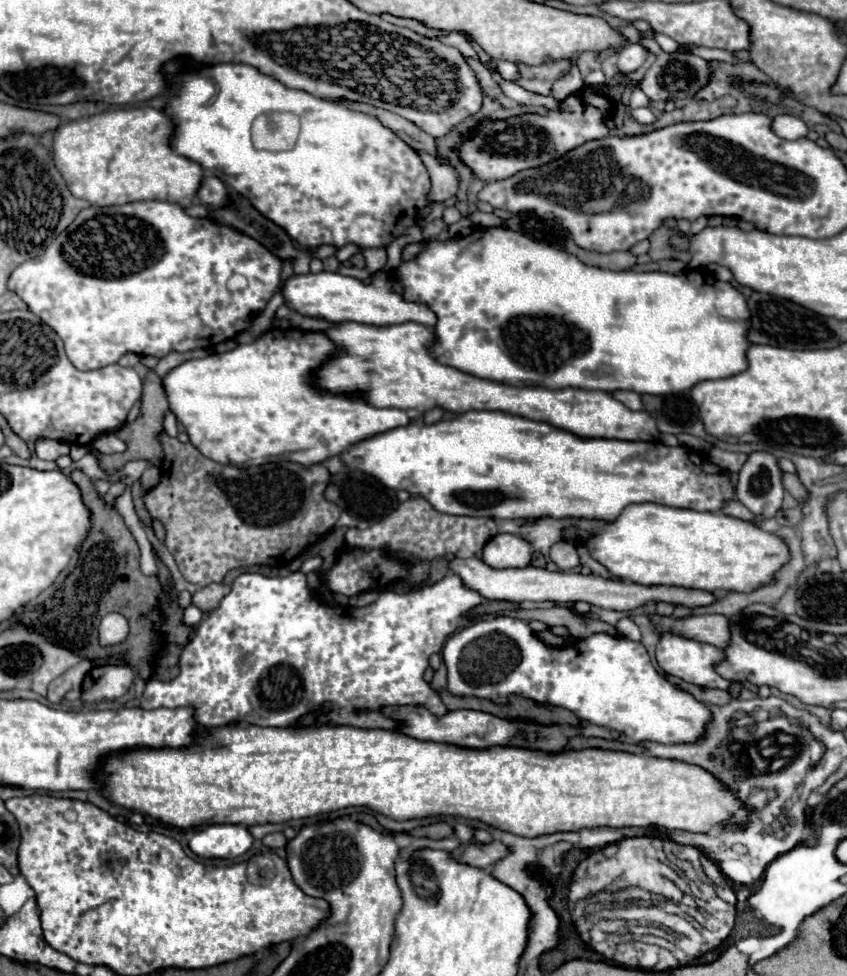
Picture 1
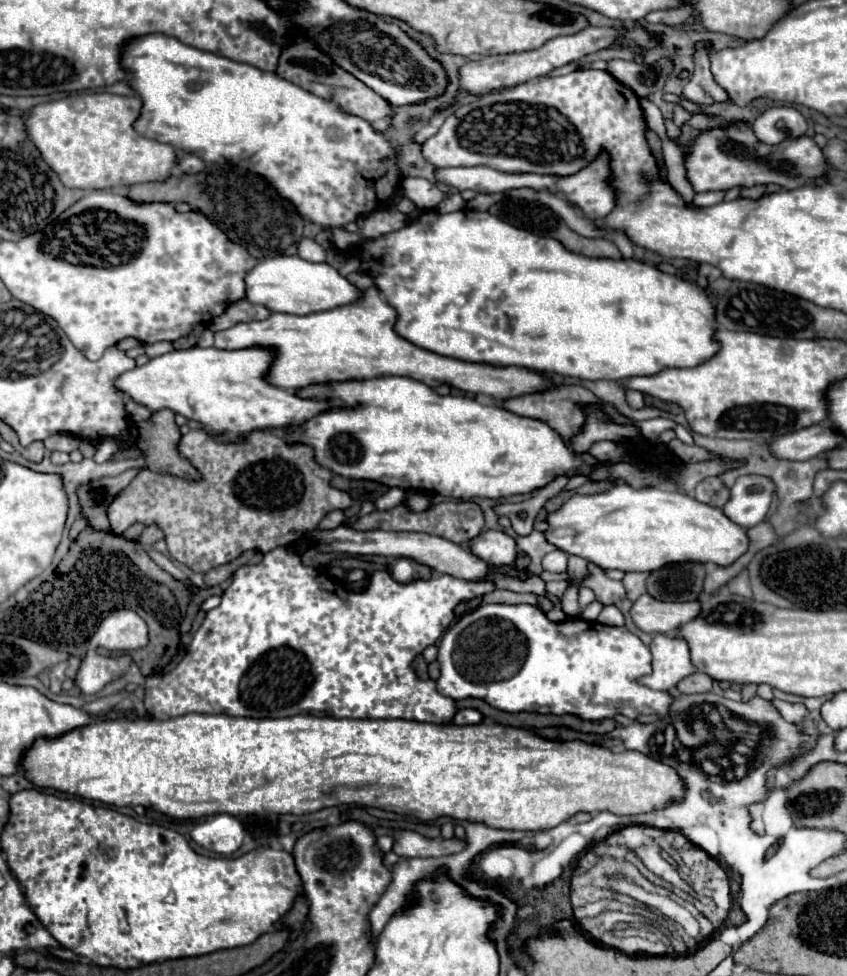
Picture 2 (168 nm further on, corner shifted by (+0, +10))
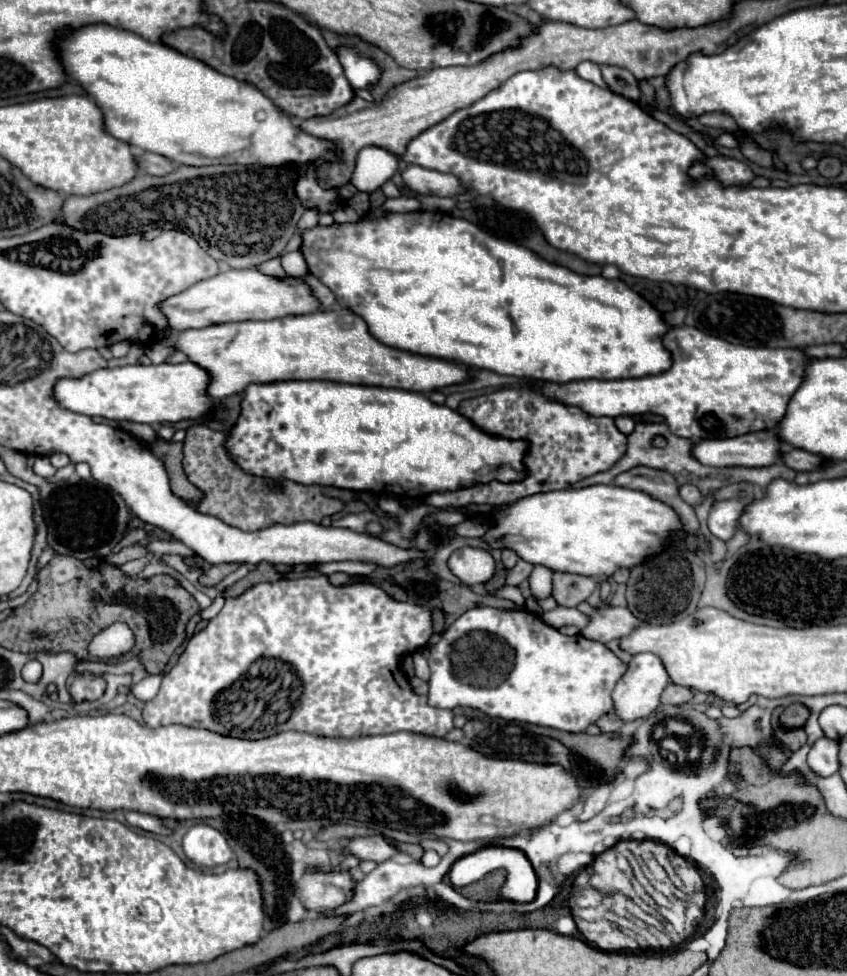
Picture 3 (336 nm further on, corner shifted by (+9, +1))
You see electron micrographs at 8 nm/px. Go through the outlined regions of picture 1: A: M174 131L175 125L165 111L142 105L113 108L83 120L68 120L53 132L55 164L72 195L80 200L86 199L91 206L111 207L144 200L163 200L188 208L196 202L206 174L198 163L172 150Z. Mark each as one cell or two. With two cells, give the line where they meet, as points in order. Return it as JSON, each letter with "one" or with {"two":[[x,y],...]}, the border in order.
{"A":"one"}

